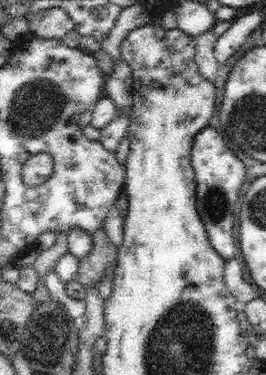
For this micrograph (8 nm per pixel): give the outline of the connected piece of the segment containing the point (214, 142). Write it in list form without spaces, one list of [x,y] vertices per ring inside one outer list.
[[[205,127],[193,139],[190,157],[196,177],[196,205],[207,230],[211,245],[223,259],[233,259],[235,239],[233,238],[233,221],[235,221],[235,203],[245,181],[243,161],[225,145],[223,137],[213,129]]]

